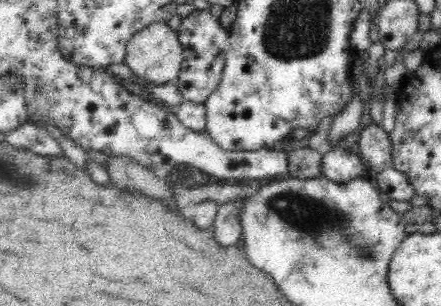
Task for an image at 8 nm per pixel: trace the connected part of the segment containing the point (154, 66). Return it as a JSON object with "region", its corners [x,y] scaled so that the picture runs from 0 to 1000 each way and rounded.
{"region":[[[356,72],[336,82],[329,95],[315,98],[286,147],[281,209],[293,219],[299,245],[311,258],[322,258],[329,275],[351,281],[392,275],[404,268],[404,239],[415,199],[415,163],[399,118],[399,101],[390,101],[379,72]]]}

